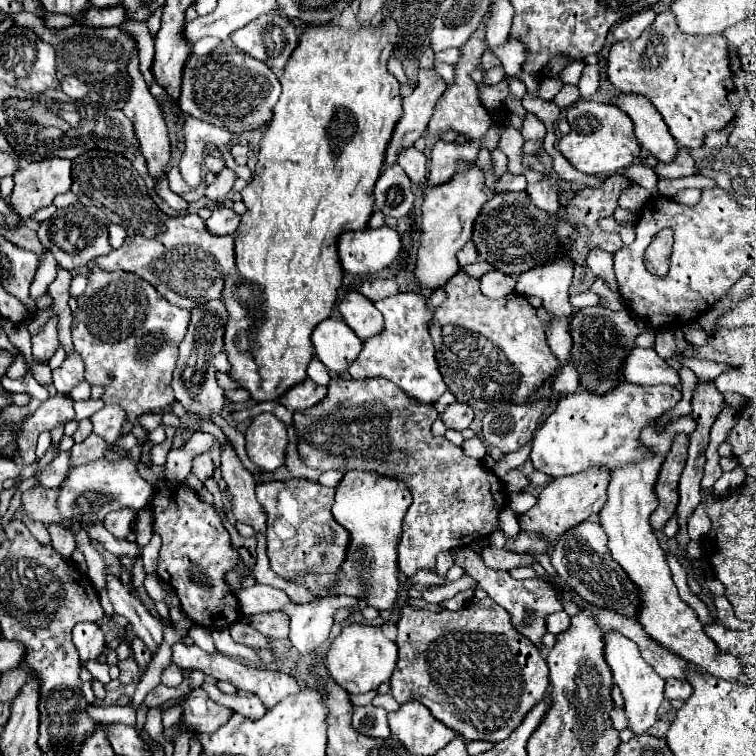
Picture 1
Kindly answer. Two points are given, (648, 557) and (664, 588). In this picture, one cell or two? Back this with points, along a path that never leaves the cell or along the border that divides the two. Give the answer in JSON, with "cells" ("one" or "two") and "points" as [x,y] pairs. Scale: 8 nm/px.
{"cells":"one","points":[[648,574]]}

